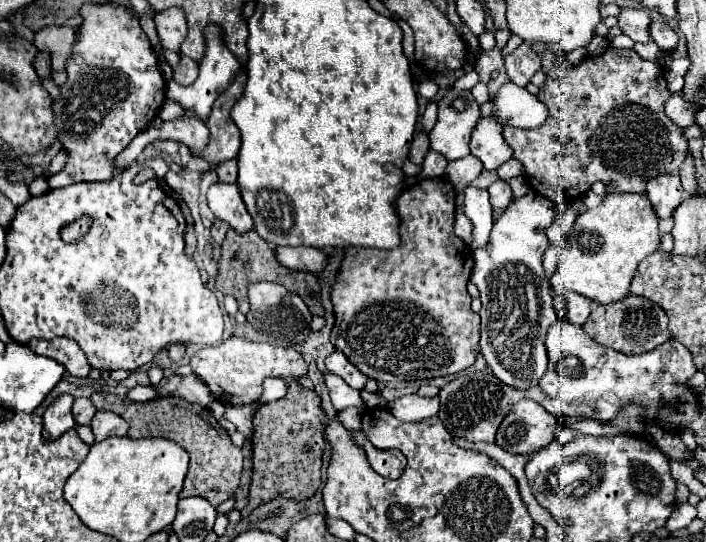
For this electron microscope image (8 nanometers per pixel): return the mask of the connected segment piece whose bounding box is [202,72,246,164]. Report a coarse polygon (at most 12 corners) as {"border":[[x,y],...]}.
{"border":[[240,72],[216,100],[204,160],[220,164],[238,156],[242,136],[230,110],[246,86]]}

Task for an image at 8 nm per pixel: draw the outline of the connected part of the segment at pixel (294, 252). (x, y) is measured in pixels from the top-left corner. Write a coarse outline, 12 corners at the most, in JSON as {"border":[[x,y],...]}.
{"border":[[276,248],[294,270],[322,272],[328,256],[316,248]]}

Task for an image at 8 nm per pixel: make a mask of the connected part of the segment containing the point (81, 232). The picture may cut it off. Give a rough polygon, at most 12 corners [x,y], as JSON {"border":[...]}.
{"border":[[88,216],[64,226],[61,238],[75,243],[92,224]]}

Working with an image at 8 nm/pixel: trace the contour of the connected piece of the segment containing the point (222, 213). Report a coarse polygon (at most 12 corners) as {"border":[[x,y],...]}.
{"border":[[212,184],[208,206],[238,232],[254,228],[238,184]]}

